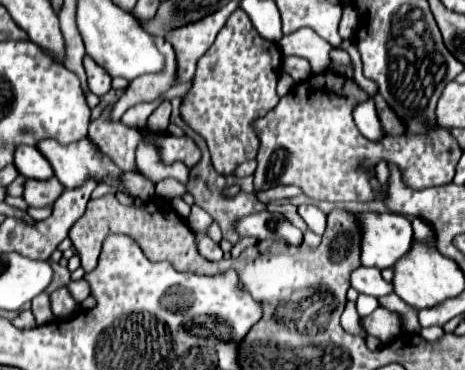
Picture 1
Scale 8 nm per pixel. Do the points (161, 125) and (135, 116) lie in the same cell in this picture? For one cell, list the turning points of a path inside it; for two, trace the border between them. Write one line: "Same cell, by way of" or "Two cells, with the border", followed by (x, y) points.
Two cells, with the border (147, 127), (150, 114), (164, 101)

